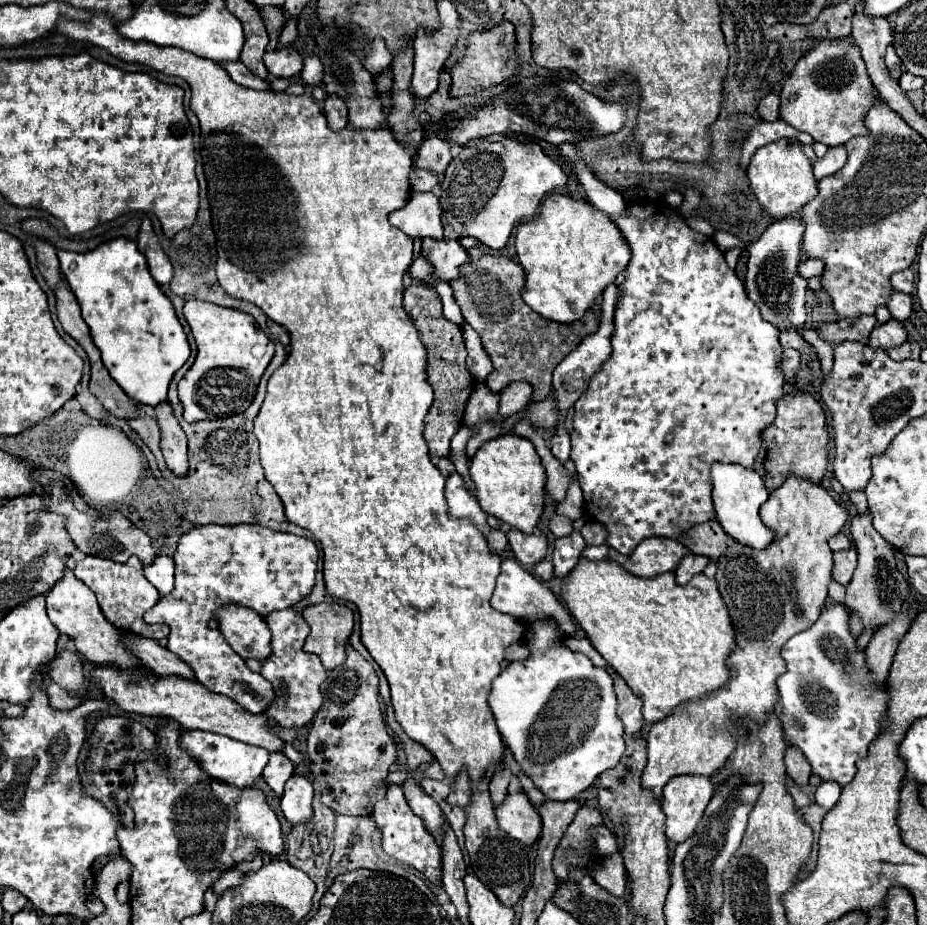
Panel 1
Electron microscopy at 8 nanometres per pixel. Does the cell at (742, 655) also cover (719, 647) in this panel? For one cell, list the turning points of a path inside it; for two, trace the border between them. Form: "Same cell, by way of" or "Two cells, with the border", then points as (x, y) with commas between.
Two cells, with the border (699, 698), (725, 685), (725, 682), (729, 679), (726, 659), (736, 648), (729, 611), (720, 593)

